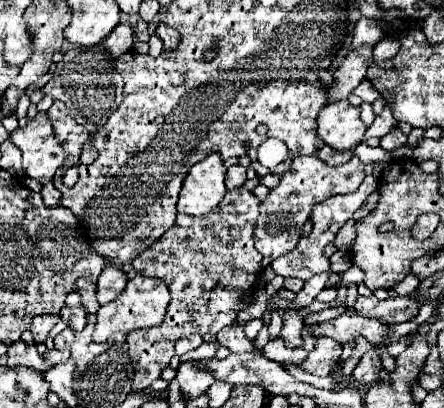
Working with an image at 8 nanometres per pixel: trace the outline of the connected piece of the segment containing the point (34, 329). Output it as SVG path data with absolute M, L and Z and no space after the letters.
M45 314L45 316L35 316L33 318L33 322L31 322L31 334L33 334L33 340L35 340L35 344L39 344L39 342L45 342L45 338L49 336L49 332L51 332L51 328L57 324L61 320L61 316L59 314Z

